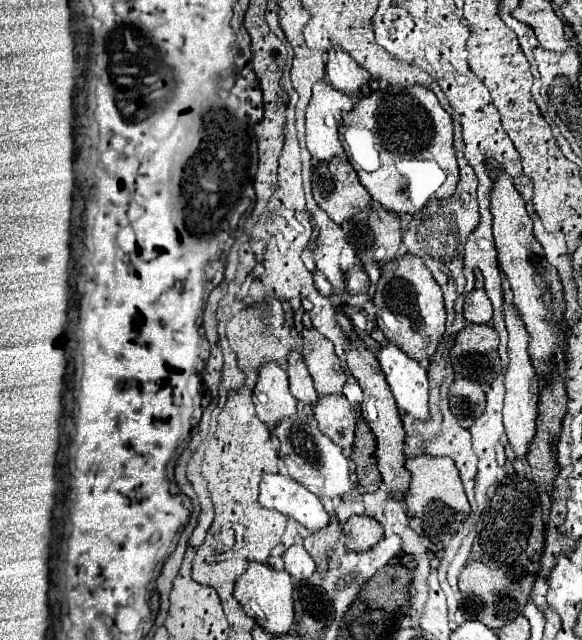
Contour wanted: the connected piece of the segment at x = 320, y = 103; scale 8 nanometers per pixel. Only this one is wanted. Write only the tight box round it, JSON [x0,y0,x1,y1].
[305,81,353,159]

